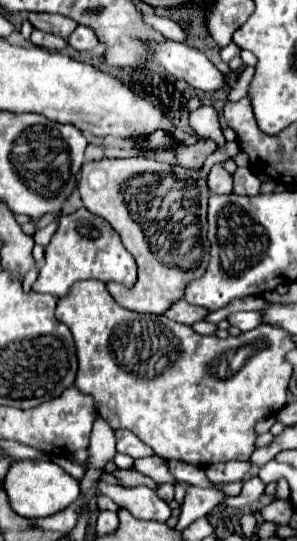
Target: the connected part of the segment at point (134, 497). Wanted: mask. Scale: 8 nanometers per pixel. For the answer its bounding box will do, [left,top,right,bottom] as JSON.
[96,480,170,522]

